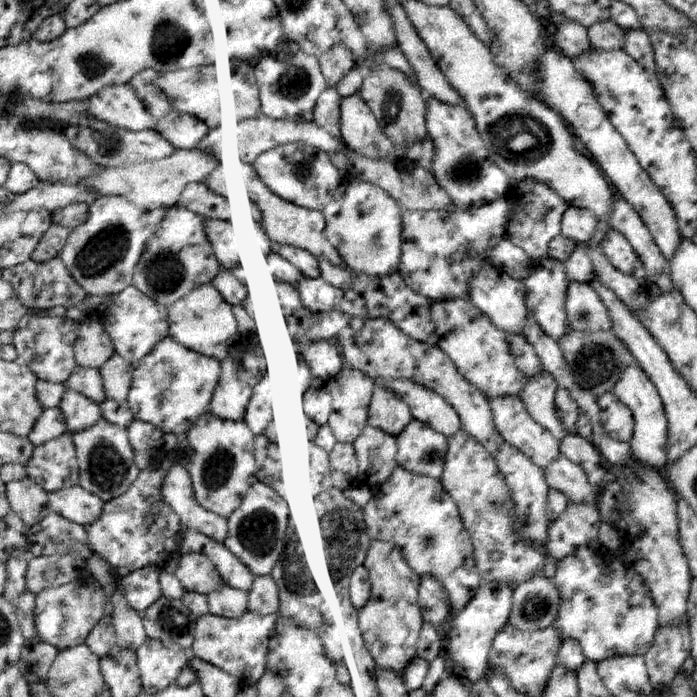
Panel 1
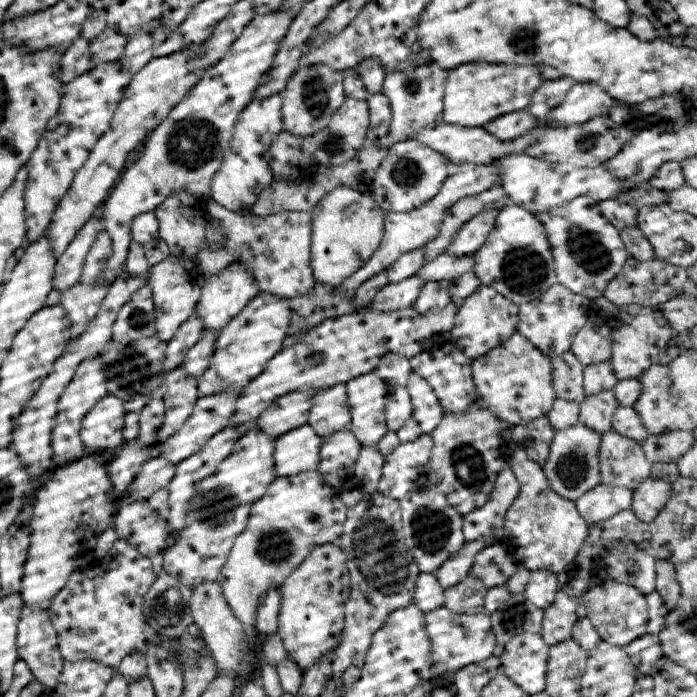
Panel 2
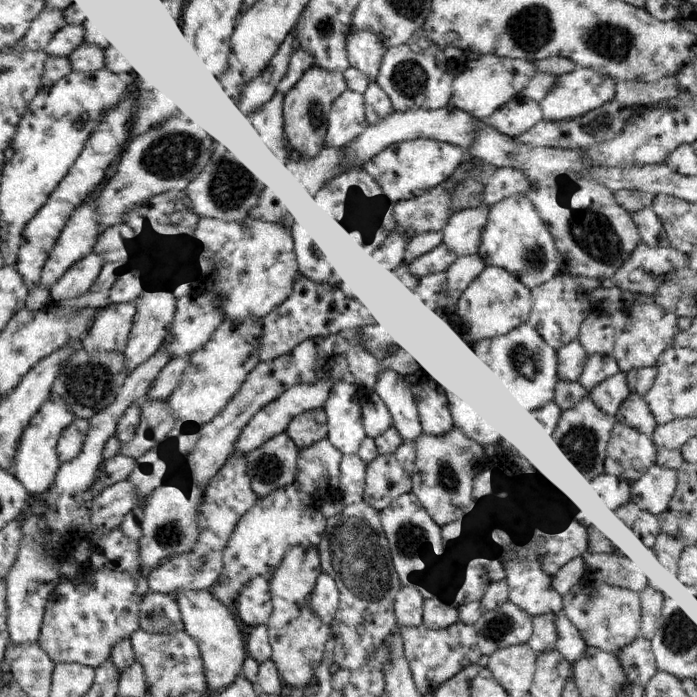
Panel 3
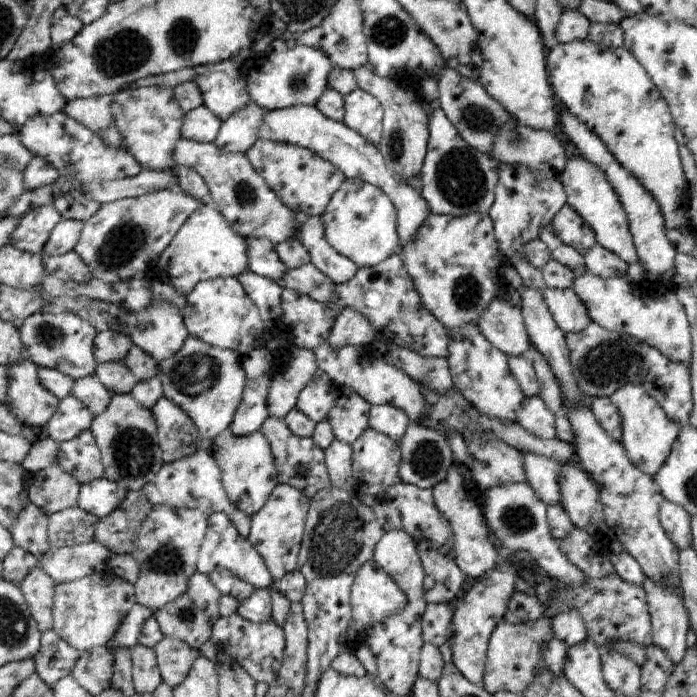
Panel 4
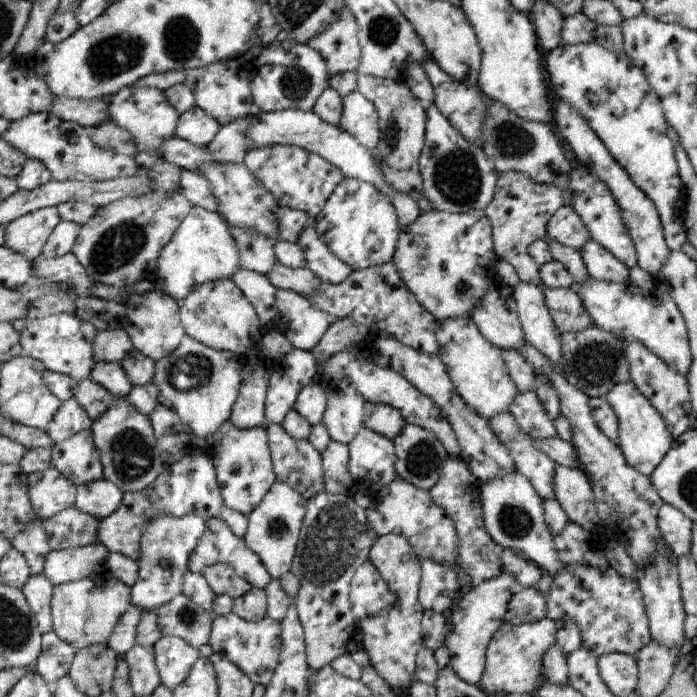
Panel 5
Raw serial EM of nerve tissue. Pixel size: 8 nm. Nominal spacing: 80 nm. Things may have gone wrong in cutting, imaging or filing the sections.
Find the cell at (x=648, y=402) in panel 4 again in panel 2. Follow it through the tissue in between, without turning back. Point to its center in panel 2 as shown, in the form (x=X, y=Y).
(x=88, y=385)

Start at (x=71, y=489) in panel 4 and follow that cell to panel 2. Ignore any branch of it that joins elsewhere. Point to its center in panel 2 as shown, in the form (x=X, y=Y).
(x=649, y=498)

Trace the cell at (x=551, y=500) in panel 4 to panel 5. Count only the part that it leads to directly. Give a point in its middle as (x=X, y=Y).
(x=531, y=462)

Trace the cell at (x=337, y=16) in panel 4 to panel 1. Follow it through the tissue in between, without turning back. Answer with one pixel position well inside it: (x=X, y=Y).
(x=338, y=62)

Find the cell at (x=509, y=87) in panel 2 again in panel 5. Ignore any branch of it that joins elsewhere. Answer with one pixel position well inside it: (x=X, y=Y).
(x=219, y=89)

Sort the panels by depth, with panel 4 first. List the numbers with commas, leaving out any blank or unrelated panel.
4, 5, 3, 1, 2

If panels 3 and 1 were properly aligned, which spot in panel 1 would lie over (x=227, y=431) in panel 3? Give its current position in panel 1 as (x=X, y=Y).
(x=475, y=415)

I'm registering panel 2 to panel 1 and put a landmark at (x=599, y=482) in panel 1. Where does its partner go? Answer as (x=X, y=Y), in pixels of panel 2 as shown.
(x=112, y=485)

